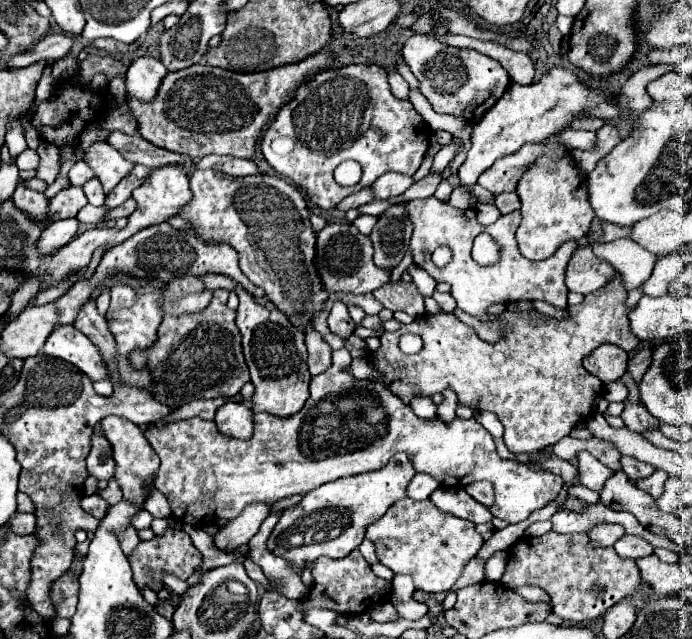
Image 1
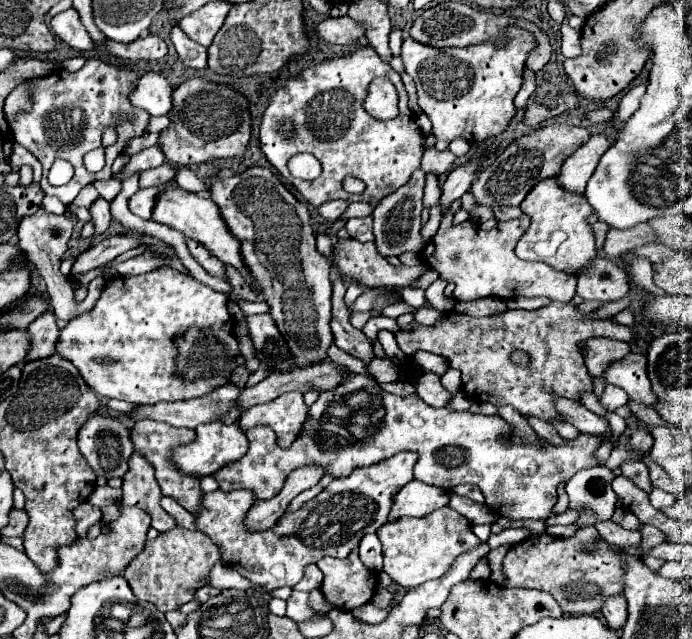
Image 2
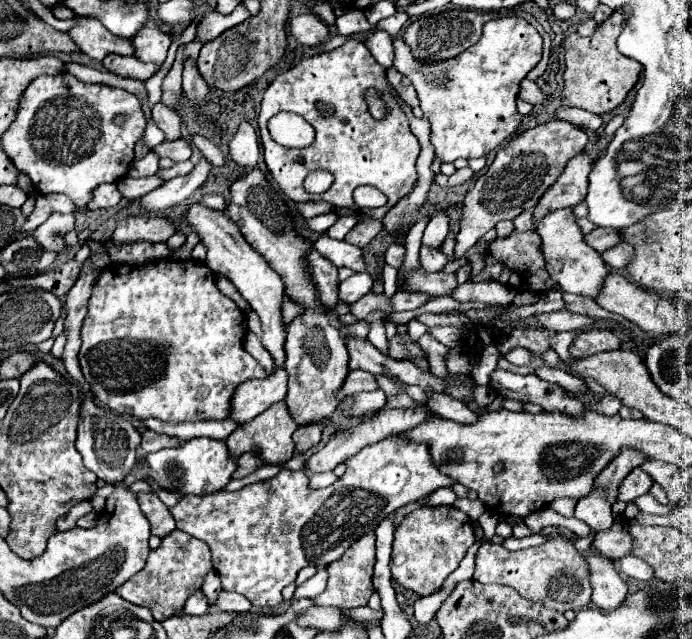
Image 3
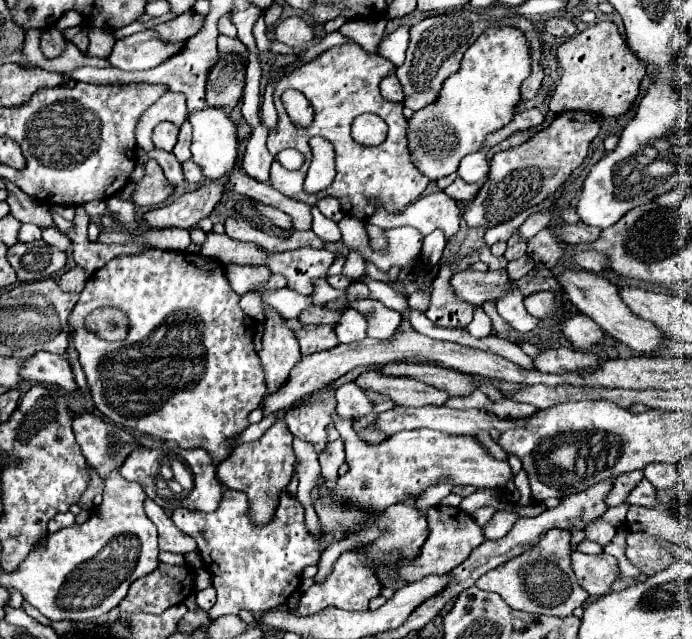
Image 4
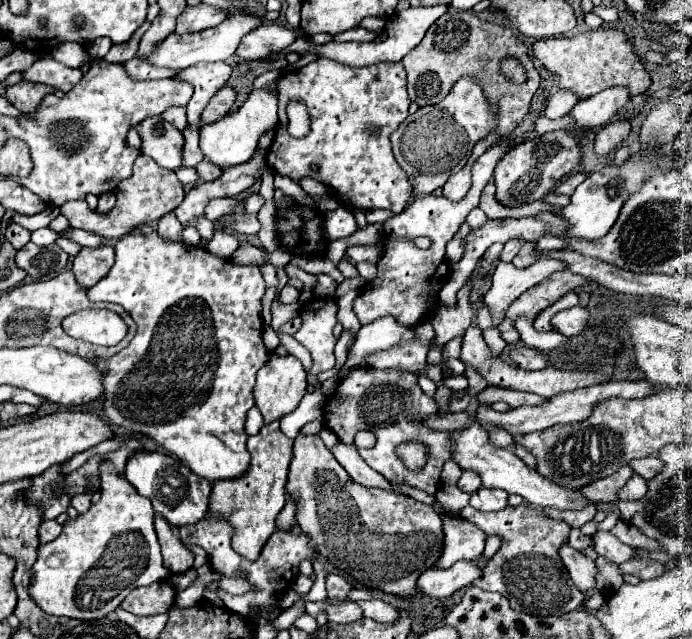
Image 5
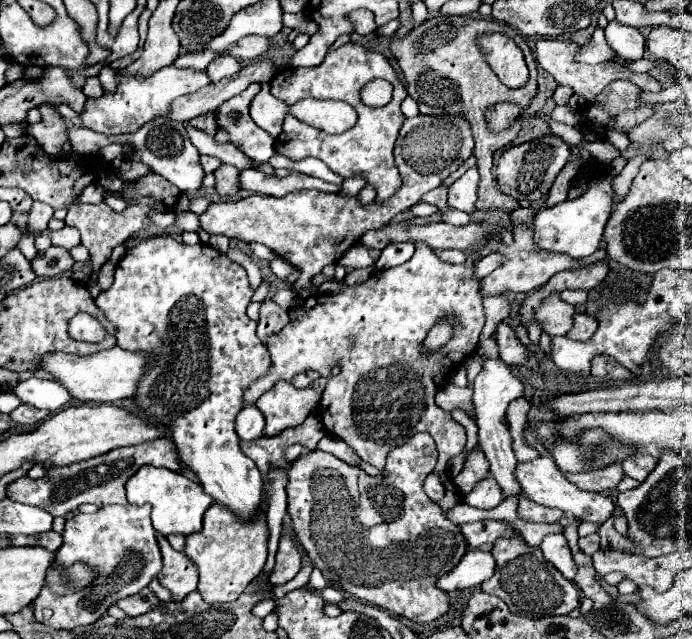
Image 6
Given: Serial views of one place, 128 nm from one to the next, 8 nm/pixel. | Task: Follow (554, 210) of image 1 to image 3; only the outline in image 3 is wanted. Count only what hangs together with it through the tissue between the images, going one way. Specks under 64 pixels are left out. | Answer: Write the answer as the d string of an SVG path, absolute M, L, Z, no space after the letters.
M572 208L550 212L544 220L536 222L536 230L542 236L542 250L544 250L548 274L560 286L560 290L596 300L598 292L602 292L602 284L608 274L608 268L602 262L600 254L584 242L584 234L576 224L576 216L572 214Z

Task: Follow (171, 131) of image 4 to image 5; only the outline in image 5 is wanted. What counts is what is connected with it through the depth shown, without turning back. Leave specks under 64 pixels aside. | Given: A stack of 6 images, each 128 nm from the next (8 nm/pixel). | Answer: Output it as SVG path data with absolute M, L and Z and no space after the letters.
M148 116L136 130L142 138L140 152L144 156L150 156L168 172L182 168L184 136L174 124L166 122L162 116Z

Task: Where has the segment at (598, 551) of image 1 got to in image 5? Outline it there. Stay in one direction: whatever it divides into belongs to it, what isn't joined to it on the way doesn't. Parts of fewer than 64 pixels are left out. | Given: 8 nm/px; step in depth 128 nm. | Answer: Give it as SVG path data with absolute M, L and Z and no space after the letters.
M526 502L520 506L504 508L500 512L480 512L472 506L462 510L462 518L470 520L486 534L502 538L500 550L488 560L484 574L474 582L474 586L490 592L504 594L512 610L528 612L536 616L568 614L582 606L584 594L572 584L566 568L560 562L558 548L566 542L570 526L564 520L548 518L544 510L532 508Z

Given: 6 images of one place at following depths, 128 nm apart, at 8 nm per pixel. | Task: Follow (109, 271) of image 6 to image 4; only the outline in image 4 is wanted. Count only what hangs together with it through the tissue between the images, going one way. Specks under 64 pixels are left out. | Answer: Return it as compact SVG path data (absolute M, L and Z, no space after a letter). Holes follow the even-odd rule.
M6 182L8 186L8 204L10 204L10 214L20 220L20 222L28 222L28 224L36 224L40 228L50 228L54 224L50 212L46 206L42 206L38 200L32 200L28 194L20 192L18 186L14 186L12 182ZM80 206L76 208L76 216L74 216L74 228L70 232L64 232L64 236L68 236L72 240L72 254L74 254L74 262L78 268L86 270L86 274L94 274L96 270L100 270L102 266L106 266L112 258L120 256L120 254L128 254L134 248L130 248L128 244L92 244L88 240L88 224L90 224L90 216L86 214L86 210Z

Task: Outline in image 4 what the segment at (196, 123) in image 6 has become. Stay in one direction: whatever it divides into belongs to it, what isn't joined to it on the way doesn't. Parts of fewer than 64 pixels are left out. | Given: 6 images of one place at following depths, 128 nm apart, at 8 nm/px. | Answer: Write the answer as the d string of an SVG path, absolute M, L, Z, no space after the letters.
M222 54L220 62L212 68L206 86L206 104L212 108L232 110L244 92L246 62L232 54Z

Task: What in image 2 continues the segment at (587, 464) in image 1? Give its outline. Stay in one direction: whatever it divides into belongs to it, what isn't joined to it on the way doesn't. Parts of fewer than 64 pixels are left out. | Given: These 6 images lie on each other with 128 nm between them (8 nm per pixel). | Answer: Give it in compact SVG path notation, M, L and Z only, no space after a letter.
M606 466L582 469L577 472L566 484L566 494L570 496L570 508L572 510L592 510L596 520L604 522L610 520L616 506L616 494L612 490L614 474Z

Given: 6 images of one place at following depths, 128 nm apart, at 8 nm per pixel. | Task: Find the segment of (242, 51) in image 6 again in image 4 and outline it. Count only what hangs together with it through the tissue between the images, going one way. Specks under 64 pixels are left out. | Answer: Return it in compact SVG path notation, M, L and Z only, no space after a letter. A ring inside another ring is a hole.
M226 13L219 19L217 24L219 33L230 38L238 38L236 27L232 24L229 18L230 13ZM286 18L272 30L274 40L288 44L292 48L304 48L314 38L314 26L310 26L304 18Z

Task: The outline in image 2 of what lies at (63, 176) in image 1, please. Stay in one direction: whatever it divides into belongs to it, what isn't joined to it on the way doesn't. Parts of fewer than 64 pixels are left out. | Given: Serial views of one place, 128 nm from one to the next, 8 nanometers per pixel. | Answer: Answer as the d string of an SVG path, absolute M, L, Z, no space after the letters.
M44 196L40 208L48 214L66 214L66 206L56 196Z

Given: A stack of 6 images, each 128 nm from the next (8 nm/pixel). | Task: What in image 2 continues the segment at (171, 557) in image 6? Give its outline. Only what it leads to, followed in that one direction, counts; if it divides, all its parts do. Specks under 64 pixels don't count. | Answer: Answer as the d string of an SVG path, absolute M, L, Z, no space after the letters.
M134 454L128 464L130 470L126 472L122 484L122 504L146 510L152 518L152 528L156 528L158 532L172 530L176 522L160 506L162 492L154 478L154 468L140 454Z

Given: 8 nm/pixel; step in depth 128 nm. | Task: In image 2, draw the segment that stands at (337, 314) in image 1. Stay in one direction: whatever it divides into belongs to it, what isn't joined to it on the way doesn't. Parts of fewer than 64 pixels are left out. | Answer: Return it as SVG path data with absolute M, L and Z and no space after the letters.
M332 270L332 334L334 334L334 344L342 348L346 354L362 360L364 364L370 364L374 358L372 342L366 338L366 334L358 328L354 328L348 322L350 310L344 304L344 292L346 292L346 282L342 280L340 272Z

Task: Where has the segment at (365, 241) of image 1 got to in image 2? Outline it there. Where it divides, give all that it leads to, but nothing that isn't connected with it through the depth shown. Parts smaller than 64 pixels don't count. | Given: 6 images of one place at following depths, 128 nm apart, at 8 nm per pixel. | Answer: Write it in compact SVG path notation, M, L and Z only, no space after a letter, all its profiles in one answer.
M352 238L352 240L338 240L338 246L334 248L334 258L332 258L332 262L334 262L334 266L338 268L338 272L342 274L344 280L346 280L346 278L356 278L356 280L360 280L362 284L366 284L366 288L380 286L380 284L406 288L406 286L412 286L414 282L418 282L420 276L428 270L428 264L424 264L422 260L420 260L416 266L412 266L412 268L408 268L408 266L398 266L398 268L396 268L396 266L388 264L388 262L384 260L384 256L378 254L374 242L362 244L362 242L358 242L358 240L354 240L354 238Z

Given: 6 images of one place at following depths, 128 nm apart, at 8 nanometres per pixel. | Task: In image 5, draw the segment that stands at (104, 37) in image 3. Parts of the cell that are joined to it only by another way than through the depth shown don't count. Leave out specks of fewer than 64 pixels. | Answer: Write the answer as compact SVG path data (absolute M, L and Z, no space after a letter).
M236 14L232 18L228 18L226 22L208 28L204 32L196 32L196 34L172 34L168 36L164 42L158 44L156 52L152 56L146 58L146 62L154 64L154 66L162 66L162 68L188 68L200 62L218 62L218 60L228 60L234 56L238 42L242 40L242 36L246 36L248 32L252 32L254 28L262 26L264 18L258 14Z

